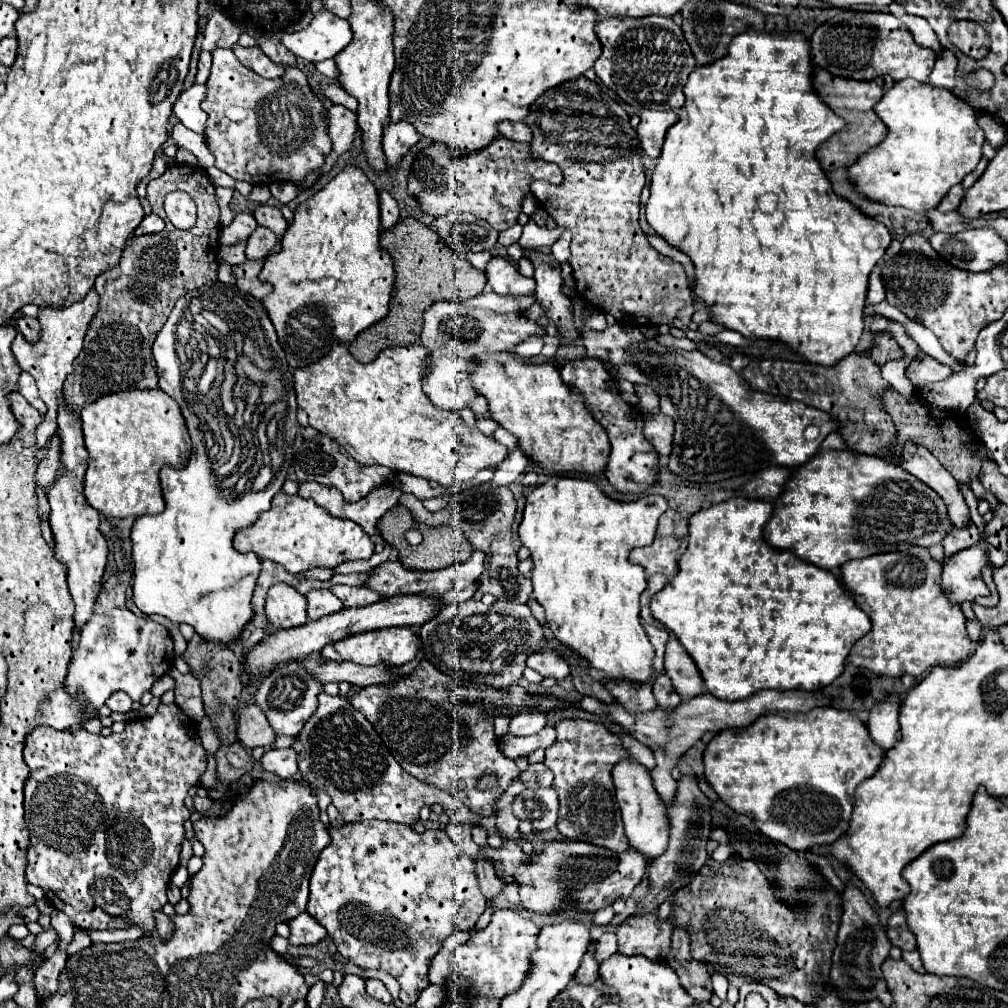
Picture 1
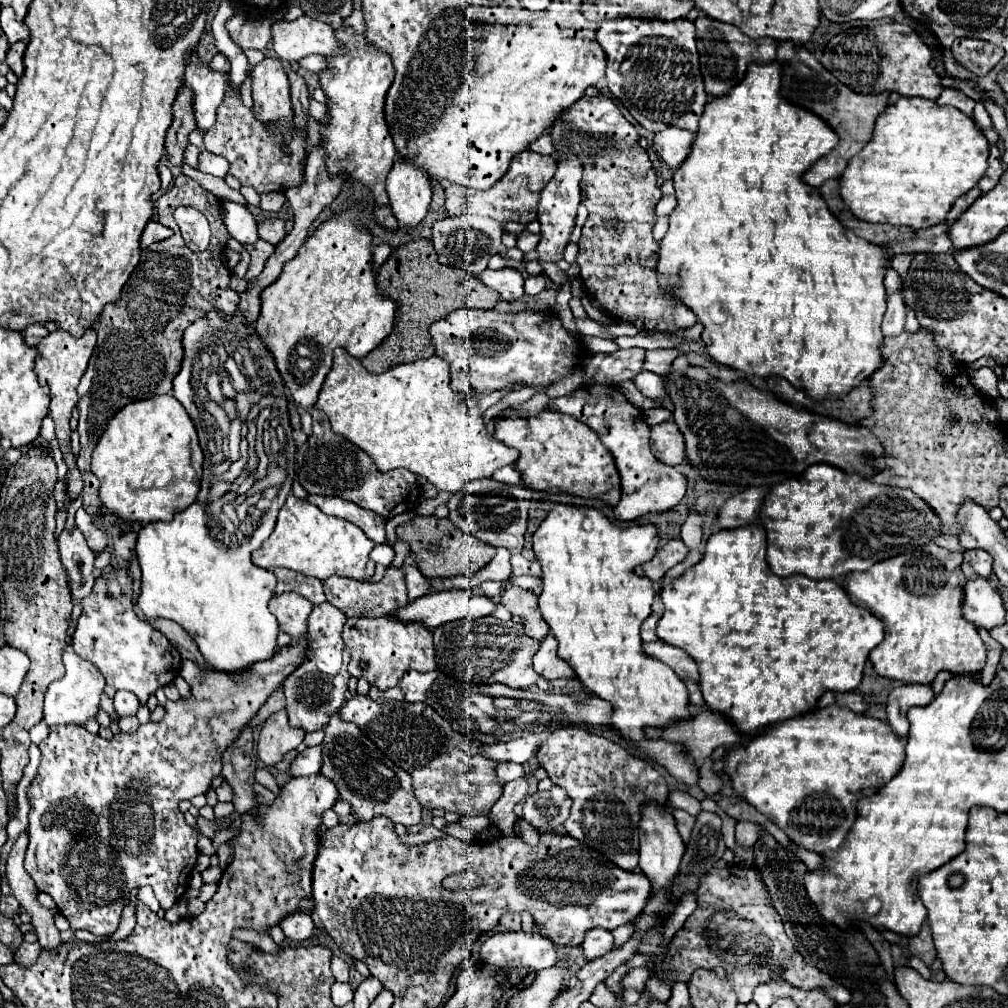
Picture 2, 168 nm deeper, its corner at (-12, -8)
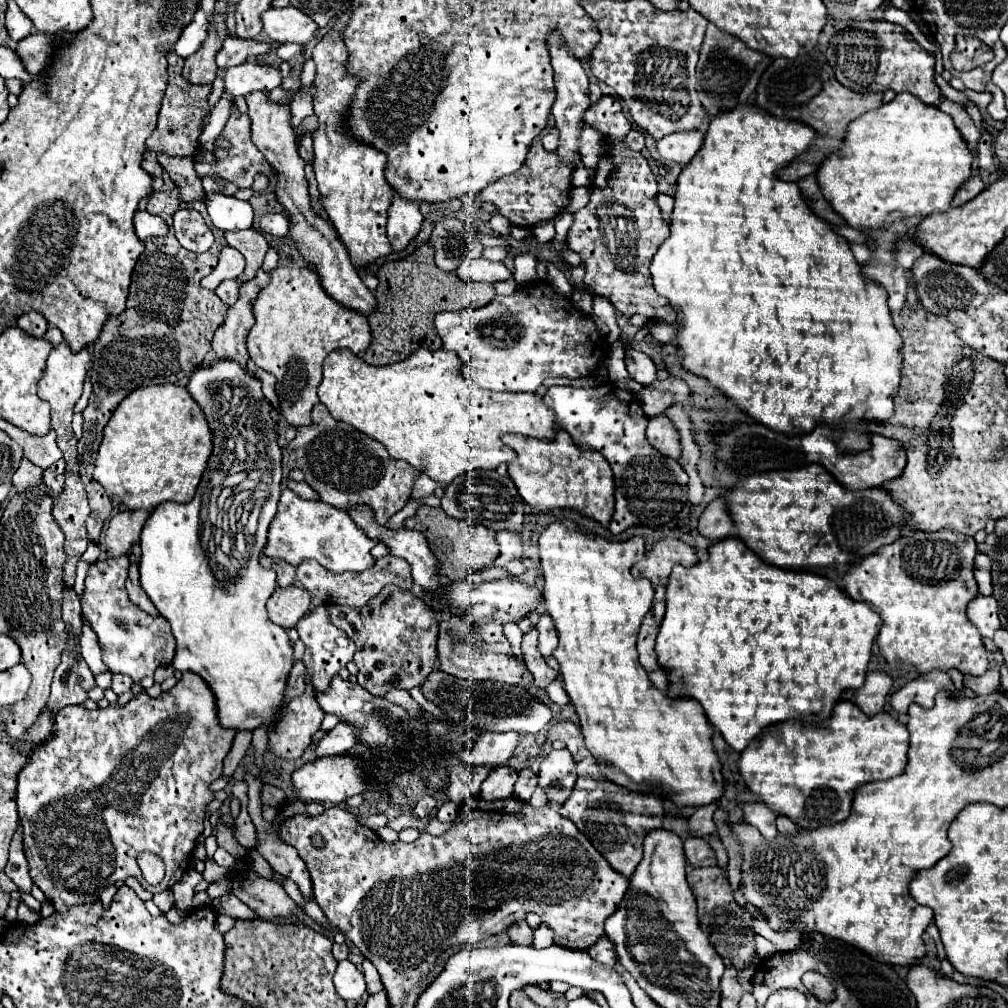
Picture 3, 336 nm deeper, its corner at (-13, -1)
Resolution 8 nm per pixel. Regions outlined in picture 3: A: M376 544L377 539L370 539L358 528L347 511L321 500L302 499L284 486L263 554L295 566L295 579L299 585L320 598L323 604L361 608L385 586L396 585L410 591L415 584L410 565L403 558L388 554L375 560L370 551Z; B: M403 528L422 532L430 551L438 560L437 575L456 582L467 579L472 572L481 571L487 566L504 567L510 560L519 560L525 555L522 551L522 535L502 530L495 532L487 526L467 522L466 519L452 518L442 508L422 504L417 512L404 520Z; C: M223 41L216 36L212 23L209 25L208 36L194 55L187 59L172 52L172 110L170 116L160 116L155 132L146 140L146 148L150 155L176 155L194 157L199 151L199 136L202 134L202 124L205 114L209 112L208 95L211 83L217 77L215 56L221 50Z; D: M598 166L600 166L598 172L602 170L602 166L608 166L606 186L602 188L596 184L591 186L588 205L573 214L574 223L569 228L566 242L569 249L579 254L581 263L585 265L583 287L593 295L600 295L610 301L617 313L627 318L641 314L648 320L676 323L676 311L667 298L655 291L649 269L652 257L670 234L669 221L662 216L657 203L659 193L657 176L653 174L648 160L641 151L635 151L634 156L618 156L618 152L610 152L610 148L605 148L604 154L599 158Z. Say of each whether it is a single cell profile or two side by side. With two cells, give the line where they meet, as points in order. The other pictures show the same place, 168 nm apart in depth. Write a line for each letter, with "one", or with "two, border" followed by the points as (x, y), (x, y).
A: two, border (375, 560), (361, 571), (342, 573), (331, 571), (311, 558), (303, 560), (296, 568)
B: two, border (497, 532), (495, 538), (498, 552), (492, 562), (493, 564)
C: two, border (185, 59), (180, 74), (191, 83), (198, 85), (210, 84)
D: one

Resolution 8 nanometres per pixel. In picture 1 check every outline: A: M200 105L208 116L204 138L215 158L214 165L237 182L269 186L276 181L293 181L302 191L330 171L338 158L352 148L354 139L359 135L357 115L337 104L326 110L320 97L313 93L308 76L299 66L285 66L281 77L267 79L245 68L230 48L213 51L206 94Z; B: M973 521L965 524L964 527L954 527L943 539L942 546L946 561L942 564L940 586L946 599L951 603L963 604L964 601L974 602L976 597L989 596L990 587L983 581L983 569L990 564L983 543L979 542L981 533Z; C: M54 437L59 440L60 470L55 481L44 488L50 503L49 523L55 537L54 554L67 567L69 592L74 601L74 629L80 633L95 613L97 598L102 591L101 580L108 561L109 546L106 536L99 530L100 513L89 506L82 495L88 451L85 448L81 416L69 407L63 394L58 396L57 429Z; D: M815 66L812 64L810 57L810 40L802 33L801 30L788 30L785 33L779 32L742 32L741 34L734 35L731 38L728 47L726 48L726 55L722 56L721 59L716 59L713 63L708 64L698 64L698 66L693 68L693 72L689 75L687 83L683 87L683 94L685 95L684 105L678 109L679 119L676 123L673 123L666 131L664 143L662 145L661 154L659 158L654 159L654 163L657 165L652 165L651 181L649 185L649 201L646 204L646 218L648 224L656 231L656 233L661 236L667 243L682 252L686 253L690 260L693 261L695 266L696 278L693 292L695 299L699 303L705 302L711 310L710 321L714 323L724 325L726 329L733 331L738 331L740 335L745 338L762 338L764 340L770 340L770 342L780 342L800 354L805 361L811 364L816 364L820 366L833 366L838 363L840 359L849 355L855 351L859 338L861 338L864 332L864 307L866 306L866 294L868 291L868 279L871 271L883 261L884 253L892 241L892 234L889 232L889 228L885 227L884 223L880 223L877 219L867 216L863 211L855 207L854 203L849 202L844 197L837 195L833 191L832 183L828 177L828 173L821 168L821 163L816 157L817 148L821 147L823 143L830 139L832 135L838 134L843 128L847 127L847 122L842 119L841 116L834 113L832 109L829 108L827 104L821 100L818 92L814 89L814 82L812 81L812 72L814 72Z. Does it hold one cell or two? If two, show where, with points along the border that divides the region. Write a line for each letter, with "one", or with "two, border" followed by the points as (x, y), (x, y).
A: two, border (326, 110), (327, 132), (332, 143), (332, 151), (325, 158), (324, 165), (298, 186)
B: two, border (978, 542), (974, 542), (946, 558)
C: one
D: one

